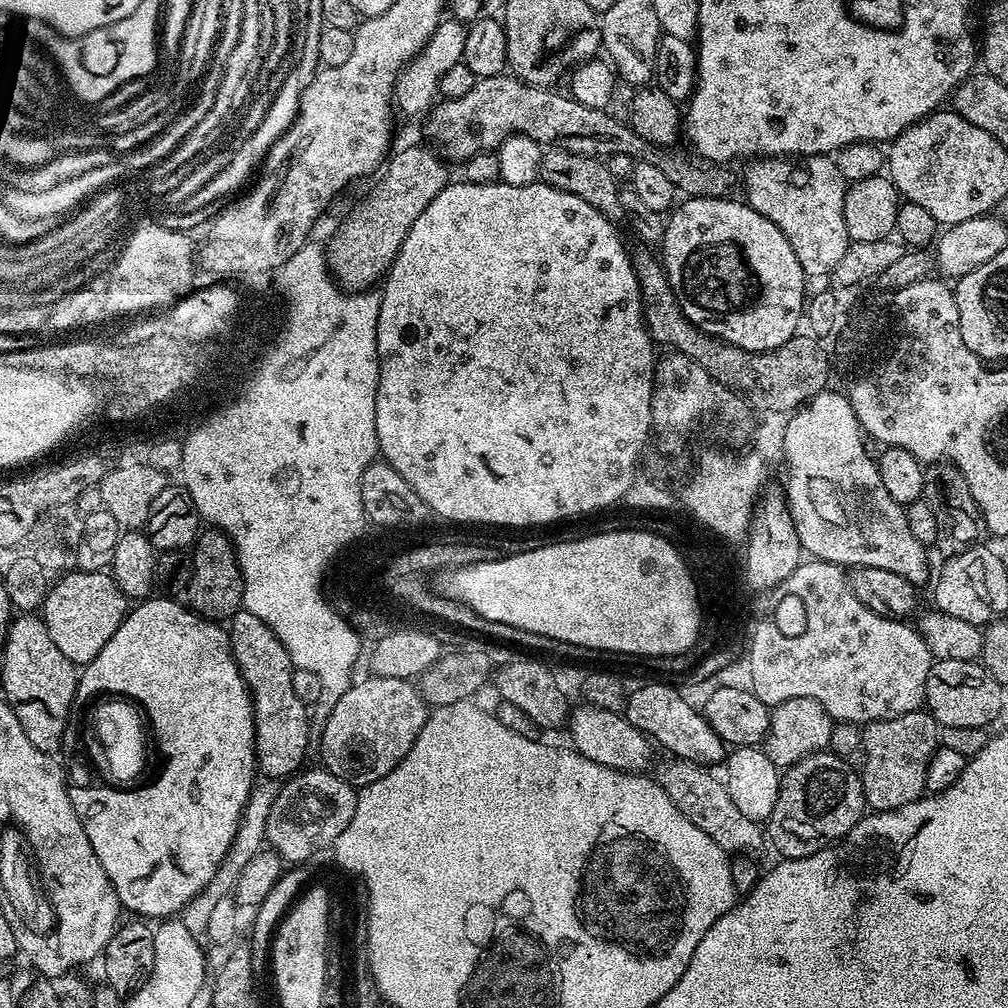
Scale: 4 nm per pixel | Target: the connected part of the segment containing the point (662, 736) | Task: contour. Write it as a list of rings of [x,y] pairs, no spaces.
[[[644,684],[641,688],[636,688],[627,693],[622,715],[636,729],[643,732],[649,740],[660,744],[668,752],[673,752],[672,756],[677,761],[688,761],[699,766],[718,765],[725,759],[726,745],[718,734],[710,726],[708,719],[704,717],[703,711],[696,708],[679,692],[676,688],[671,688],[668,684]]]

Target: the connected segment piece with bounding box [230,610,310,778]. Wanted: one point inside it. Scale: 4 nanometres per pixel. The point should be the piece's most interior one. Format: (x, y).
(282, 721)

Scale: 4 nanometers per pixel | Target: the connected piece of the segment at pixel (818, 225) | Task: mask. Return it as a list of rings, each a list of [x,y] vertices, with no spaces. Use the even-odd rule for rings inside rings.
[[[831,155],[756,158],[745,168],[748,168],[744,172],[747,204],[786,234],[805,277],[831,277],[850,243],[844,213],[846,181],[835,159]]]

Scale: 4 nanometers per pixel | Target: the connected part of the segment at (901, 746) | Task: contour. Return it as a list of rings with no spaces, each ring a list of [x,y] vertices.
[[[921,710],[863,725],[864,803],[872,812],[898,810],[925,795],[926,766],[940,744],[940,728],[931,712]]]

